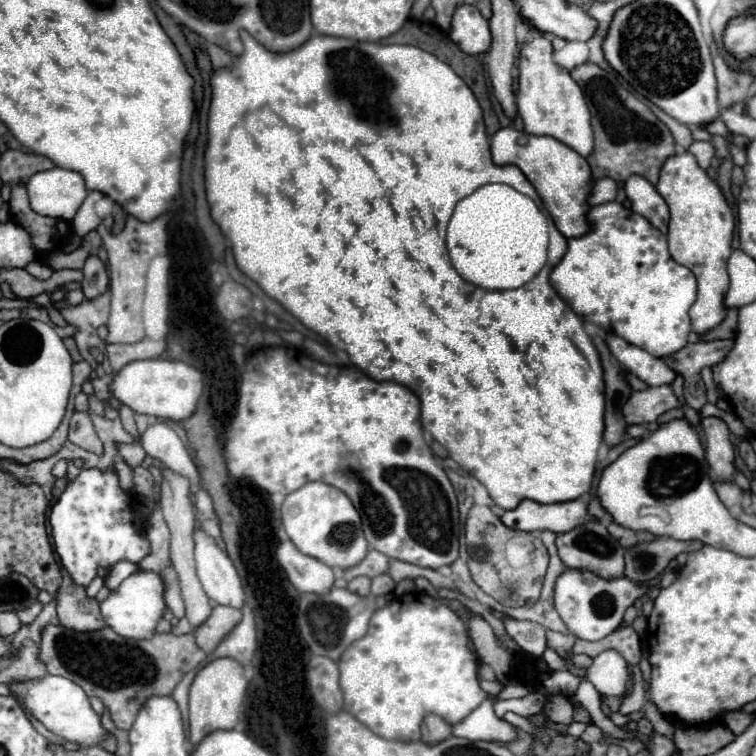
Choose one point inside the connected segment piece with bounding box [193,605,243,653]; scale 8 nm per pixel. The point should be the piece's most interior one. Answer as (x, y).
(223, 619)

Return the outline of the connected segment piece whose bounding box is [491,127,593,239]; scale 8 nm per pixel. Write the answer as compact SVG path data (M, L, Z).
M513 127L499 129L491 137L491 153L493 161L497 165L517 165L525 177L531 181L531 185L537 189L545 209L553 217L557 229L567 237L581 237L589 233L591 225L587 221L589 213L589 193L593 187L591 167L585 157L575 153L571 147L563 145L561 141L553 137L537 137L527 135L525 131L517 131Z

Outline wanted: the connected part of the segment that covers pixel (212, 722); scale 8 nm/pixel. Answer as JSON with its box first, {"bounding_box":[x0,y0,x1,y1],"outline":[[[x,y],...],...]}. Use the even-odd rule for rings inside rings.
{"bounding_box":[189,659,247,747],"outline":[[[215,659],[197,673],[189,693],[189,741],[193,747],[197,747],[205,735],[217,729],[235,729],[245,691],[247,681],[243,667],[235,659]]]}

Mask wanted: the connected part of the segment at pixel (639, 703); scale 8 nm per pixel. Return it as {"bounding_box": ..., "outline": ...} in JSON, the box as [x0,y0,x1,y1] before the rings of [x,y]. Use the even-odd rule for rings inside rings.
{"bounding_box":[619,667,645,715],"outline":[[[633,667],[633,681],[635,681],[633,693],[619,707],[619,713],[623,713],[623,715],[631,715],[633,711],[639,711],[645,703],[645,689],[643,689],[643,677],[641,677],[639,667]]]}

